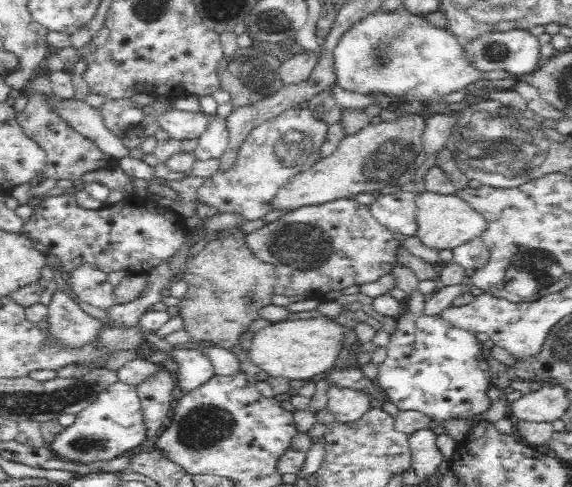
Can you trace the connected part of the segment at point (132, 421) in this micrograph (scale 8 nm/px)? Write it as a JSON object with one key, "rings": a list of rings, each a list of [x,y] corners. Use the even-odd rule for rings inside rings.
{"rings":[[[119,381],[97,396],[97,399],[75,414],[72,425],[65,427],[49,443],[51,451],[61,460],[72,464],[90,465],[97,461],[110,461],[129,455],[145,441],[147,426],[142,414],[142,403],[136,386]]]}

